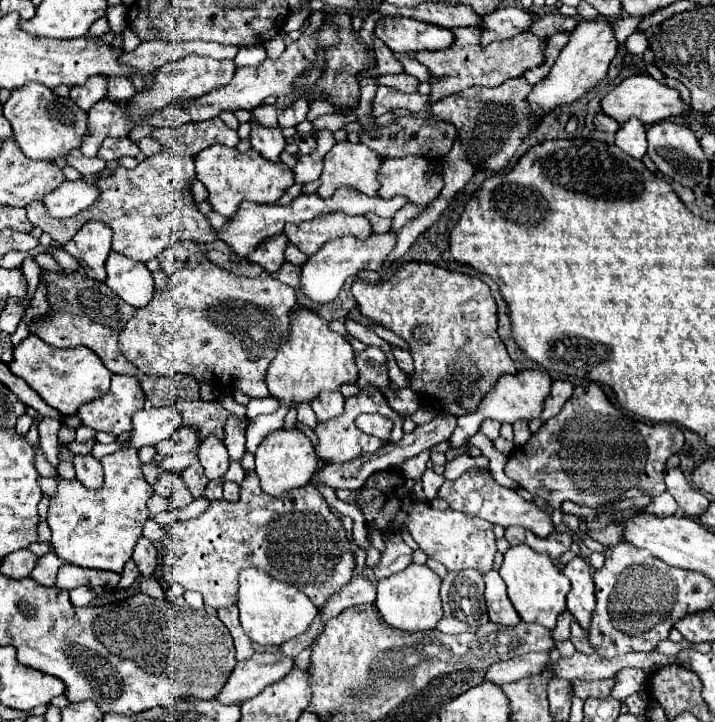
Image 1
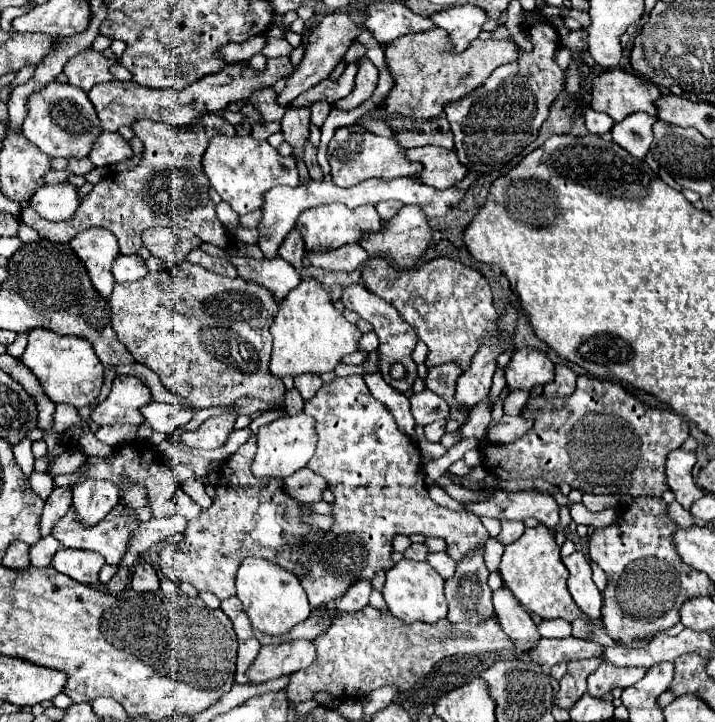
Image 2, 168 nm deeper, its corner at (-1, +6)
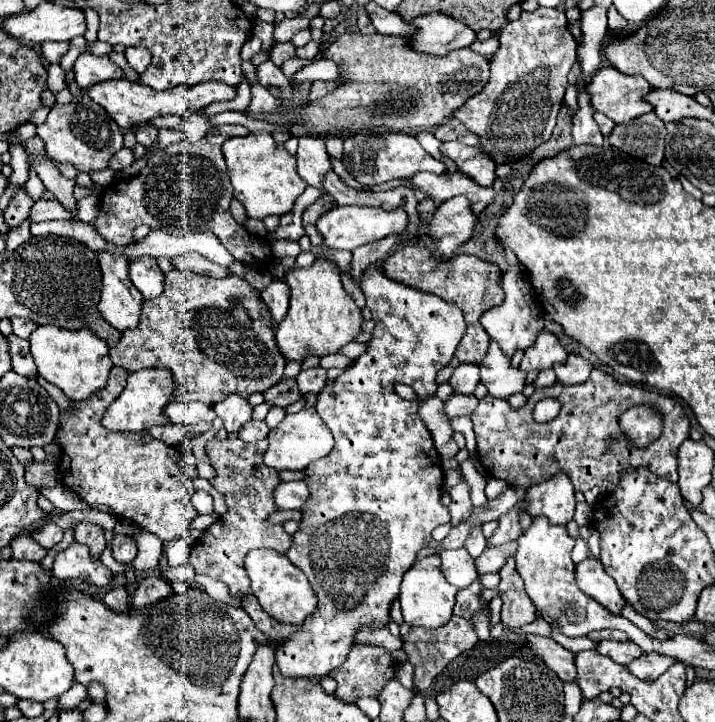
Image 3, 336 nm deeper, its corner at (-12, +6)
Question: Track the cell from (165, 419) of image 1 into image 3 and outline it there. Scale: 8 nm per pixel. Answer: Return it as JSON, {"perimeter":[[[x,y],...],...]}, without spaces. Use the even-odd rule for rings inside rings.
{"perimeter":[[[172,400],[166,406],[166,416],[176,422],[176,424],[198,424],[198,422],[212,422],[216,418],[216,412],[212,410],[212,406],[206,406],[202,402],[176,402]]]}

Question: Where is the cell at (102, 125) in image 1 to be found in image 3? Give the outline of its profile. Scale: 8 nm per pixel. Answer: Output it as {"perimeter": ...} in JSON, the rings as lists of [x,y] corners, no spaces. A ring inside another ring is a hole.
{"perimeter":[[[126,78],[122,80],[106,80],[100,82],[96,86],[86,88],[86,94],[98,102],[114,120],[120,128],[130,128],[142,122],[148,122],[156,116],[164,116],[164,114],[178,114],[182,118],[188,118],[190,114],[194,114],[196,110],[212,104],[212,102],[220,102],[220,100],[232,100],[236,96],[236,90],[224,86],[222,82],[202,82],[196,86],[176,86],[172,90],[166,92],[156,92],[146,84],[140,82],[130,82]]]}

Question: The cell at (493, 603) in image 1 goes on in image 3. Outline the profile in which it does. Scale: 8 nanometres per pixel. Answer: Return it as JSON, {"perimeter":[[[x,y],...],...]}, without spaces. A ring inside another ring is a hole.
{"perimeter":[[[530,634],[530,636],[526,636],[526,640],[530,642],[532,650],[546,662],[546,666],[550,670],[556,672],[556,676],[562,682],[576,682],[574,654],[570,650],[566,650],[564,646],[560,646],[552,638],[544,638],[544,636]]]}

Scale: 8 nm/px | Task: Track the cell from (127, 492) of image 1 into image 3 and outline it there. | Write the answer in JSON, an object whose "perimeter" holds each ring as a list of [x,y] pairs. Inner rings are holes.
{"perimeter":[[[116,534],[114,536],[114,544],[112,544],[112,554],[118,562],[122,564],[128,564],[134,560],[136,556],[136,544],[130,536],[124,536],[124,534]]]}

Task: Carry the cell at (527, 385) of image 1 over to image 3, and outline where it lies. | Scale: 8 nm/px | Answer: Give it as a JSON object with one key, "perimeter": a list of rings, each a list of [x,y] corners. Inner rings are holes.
{"perimeter":[[[544,330],[538,334],[536,342],[524,350],[524,360],[520,362],[520,368],[530,372],[530,370],[546,370],[552,368],[554,362],[564,362],[566,350],[560,344],[560,338],[554,336],[552,332]]]}

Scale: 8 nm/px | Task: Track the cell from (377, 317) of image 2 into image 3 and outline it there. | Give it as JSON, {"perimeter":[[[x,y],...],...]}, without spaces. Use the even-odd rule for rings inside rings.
{"perimeter":[[[370,266],[364,276],[362,276],[362,284],[360,284],[364,296],[366,296],[366,308],[372,312],[372,318],[378,318],[376,322],[376,328],[374,328],[374,334],[372,334],[372,340],[370,340],[370,346],[368,350],[358,356],[354,360],[354,364],[350,368],[346,368],[336,382],[328,384],[320,394],[318,394],[318,404],[316,404],[316,410],[320,414],[320,418],[326,422],[326,426],[330,428],[336,444],[332,448],[332,452],[328,456],[324,456],[322,460],[318,462],[312,462],[312,466],[306,466],[306,486],[310,490],[310,496],[306,500],[306,504],[302,506],[302,520],[300,520],[300,528],[296,530],[296,534],[292,536],[292,544],[286,552],[286,556],[292,560],[292,564],[296,564],[306,576],[308,576],[308,582],[312,586],[312,590],[316,592],[318,596],[318,606],[316,606],[316,612],[304,620],[302,628],[298,632],[294,632],[278,650],[276,650],[276,664],[278,668],[282,670],[284,676],[290,676],[290,678],[300,678],[300,676],[324,676],[328,672],[332,672],[334,668],[338,668],[350,648],[356,644],[356,632],[360,632],[362,628],[382,628],[382,626],[388,626],[390,622],[390,606],[394,600],[398,600],[398,592],[400,592],[400,582],[402,582],[402,576],[404,572],[416,562],[416,554],[418,550],[422,548],[428,548],[428,542],[432,540],[432,530],[440,524],[446,524],[450,522],[450,514],[448,514],[448,508],[442,506],[440,502],[440,490],[442,490],[442,480],[444,480],[444,472],[440,468],[440,456],[434,448],[434,442],[432,442],[432,436],[430,436],[430,430],[426,428],[426,424],[420,420],[418,416],[418,408],[422,406],[422,402],[429,397],[435,396],[436,390],[438,390],[438,382],[436,382],[436,374],[450,364],[450,360],[454,358],[454,352],[456,352],[456,346],[458,342],[462,340],[464,332],[466,332],[466,322],[464,322],[464,314],[458,306],[454,304],[448,304],[446,300],[434,296],[434,294],[426,294],[422,290],[416,290],[412,286],[406,286],[402,282],[394,282],[390,280],[380,268],[376,266]],[[396,384],[406,384],[410,386],[414,392],[416,392],[416,400],[404,400],[396,394],[394,386]]]}

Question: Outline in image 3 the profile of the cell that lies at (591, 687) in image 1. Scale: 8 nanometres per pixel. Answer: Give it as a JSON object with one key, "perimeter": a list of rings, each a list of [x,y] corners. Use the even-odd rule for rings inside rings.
{"perimeter":[[[652,652],[652,654],[644,654],[644,656],[638,658],[636,662],[628,664],[628,668],[630,668],[640,680],[656,680],[656,678],[658,678],[662,672],[666,672],[674,662],[678,662],[678,660],[672,658],[672,656]]]}

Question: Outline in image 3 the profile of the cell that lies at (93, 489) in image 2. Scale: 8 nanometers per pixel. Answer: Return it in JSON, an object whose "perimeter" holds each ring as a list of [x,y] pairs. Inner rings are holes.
{"perimeter":[[[80,522],[76,526],[76,534],[74,534],[78,544],[88,546],[90,554],[94,560],[98,560],[98,556],[102,554],[102,550],[106,548],[106,540],[104,540],[104,528],[90,524],[90,522]]]}

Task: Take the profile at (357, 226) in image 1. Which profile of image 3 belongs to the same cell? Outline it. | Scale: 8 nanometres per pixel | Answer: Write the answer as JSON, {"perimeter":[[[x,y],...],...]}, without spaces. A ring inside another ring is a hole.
{"perimeter":[[[336,206],[320,216],[316,222],[324,244],[334,250],[354,250],[358,246],[382,240],[392,234],[402,234],[408,228],[408,214],[402,208],[384,210],[384,208],[368,208],[368,206]]]}

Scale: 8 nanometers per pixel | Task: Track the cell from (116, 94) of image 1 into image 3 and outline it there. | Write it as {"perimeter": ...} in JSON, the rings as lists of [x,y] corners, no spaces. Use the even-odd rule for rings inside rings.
{"perimeter":[[[128,46],[124,54],[126,54],[128,64],[130,64],[138,74],[142,74],[142,72],[146,70],[146,66],[150,64],[150,52],[148,52],[146,48],[142,48],[142,46]]]}

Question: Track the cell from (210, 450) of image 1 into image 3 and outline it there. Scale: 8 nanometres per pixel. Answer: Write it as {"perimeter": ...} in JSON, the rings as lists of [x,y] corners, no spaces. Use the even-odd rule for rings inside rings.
{"perimeter":[[[228,394],[224,400],[214,404],[214,410],[218,418],[224,420],[224,428],[230,434],[236,434],[240,426],[252,418],[252,406],[248,404],[248,398],[238,394]]]}

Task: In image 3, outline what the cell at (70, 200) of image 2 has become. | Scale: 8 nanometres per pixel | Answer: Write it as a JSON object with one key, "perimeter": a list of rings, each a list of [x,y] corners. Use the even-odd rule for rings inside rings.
{"perimeter":[[[40,198],[38,202],[34,202],[30,216],[30,222],[44,222],[44,220],[68,220],[68,212],[64,210],[64,206],[60,206],[60,202],[56,202],[54,198],[44,200]]]}

